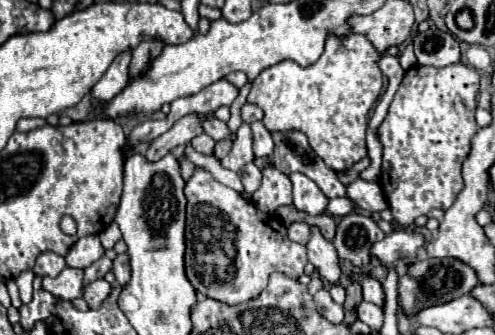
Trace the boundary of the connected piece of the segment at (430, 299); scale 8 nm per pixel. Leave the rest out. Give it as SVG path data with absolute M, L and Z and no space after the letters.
M426 258L426 260L414 262L408 268L406 276L402 276L398 280L398 296L400 296L400 302L406 308L408 316L412 316L416 310L420 310L424 306L444 304L444 302L450 302L454 298L464 296L476 284L478 284L476 272L468 264L464 264L456 258Z

